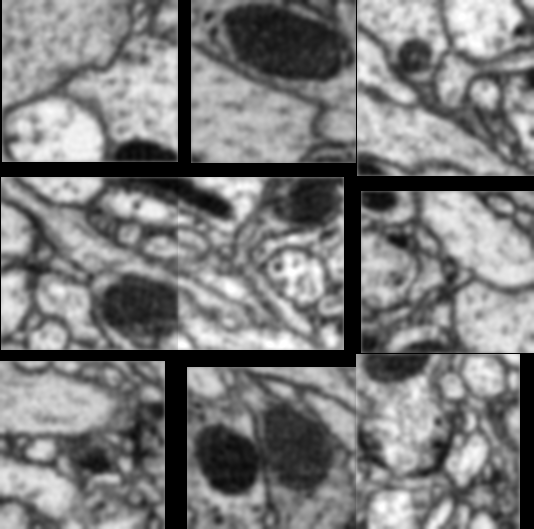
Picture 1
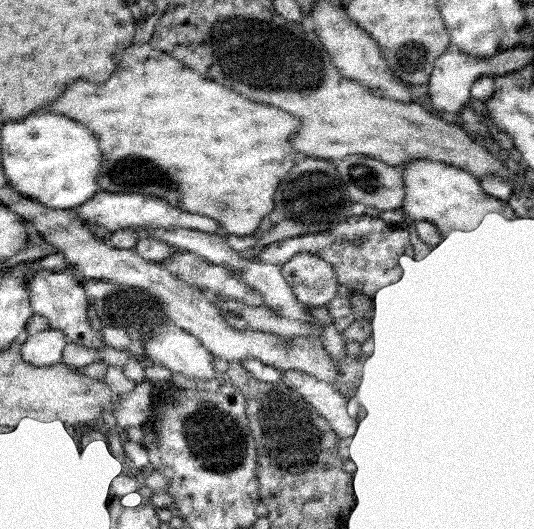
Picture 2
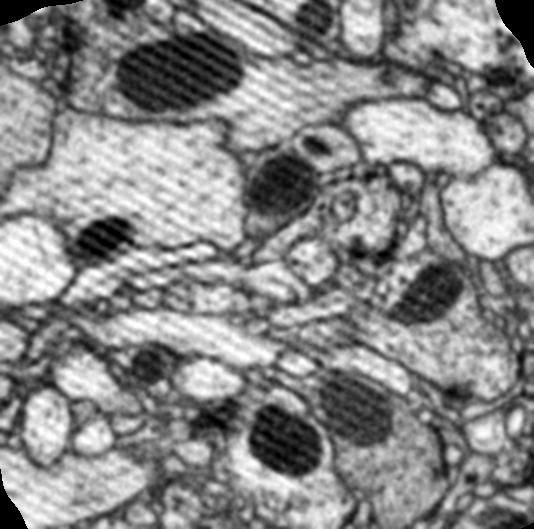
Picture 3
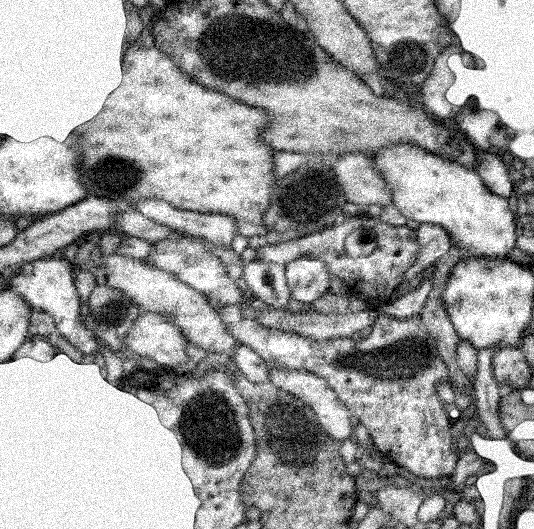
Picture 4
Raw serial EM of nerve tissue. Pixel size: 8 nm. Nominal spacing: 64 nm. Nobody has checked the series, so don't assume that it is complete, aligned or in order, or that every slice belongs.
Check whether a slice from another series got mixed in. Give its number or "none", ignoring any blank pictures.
none

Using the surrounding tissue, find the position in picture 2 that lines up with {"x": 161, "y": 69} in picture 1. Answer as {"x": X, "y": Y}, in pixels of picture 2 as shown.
{"x": 160, "y": 84}

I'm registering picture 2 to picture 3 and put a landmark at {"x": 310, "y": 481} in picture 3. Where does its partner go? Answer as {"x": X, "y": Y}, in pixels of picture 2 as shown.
{"x": 220, "y": 480}

